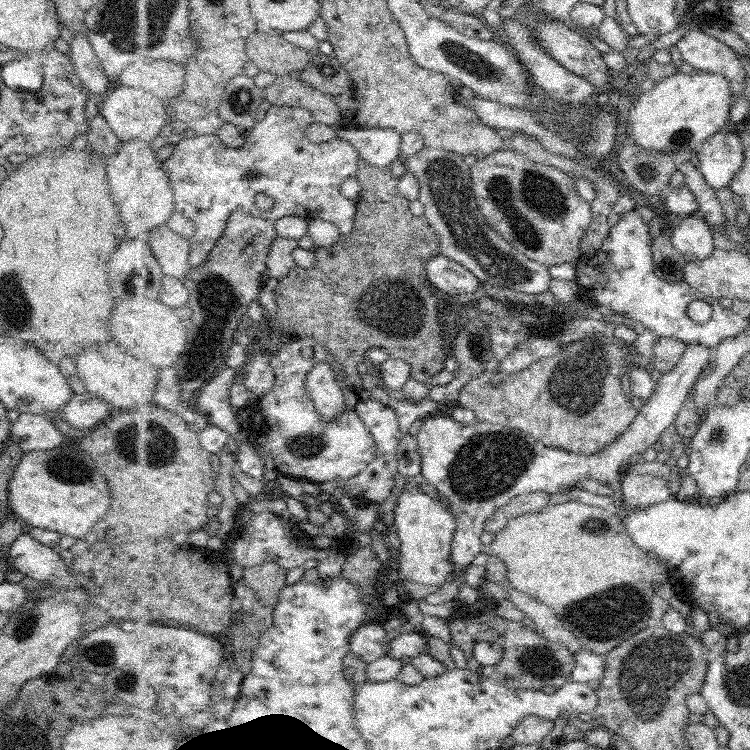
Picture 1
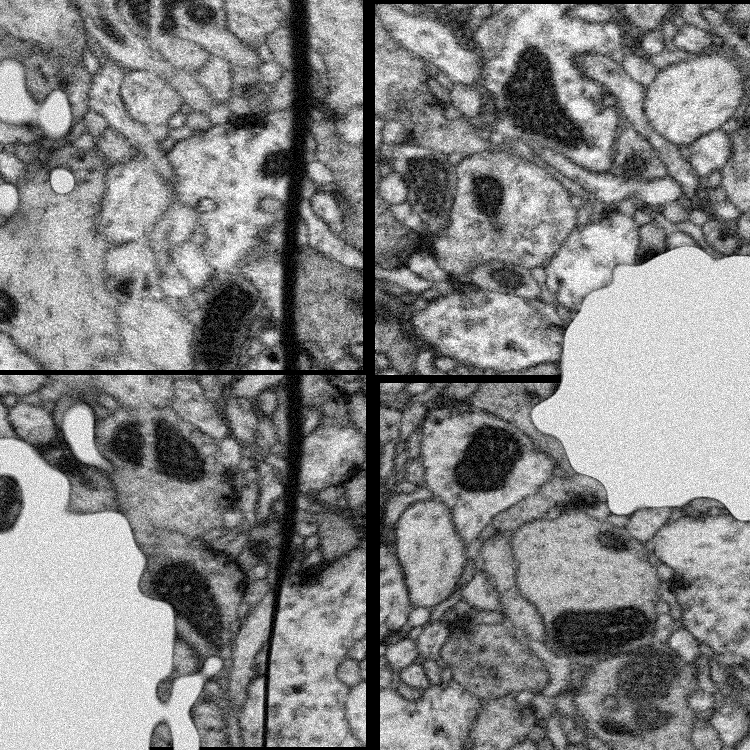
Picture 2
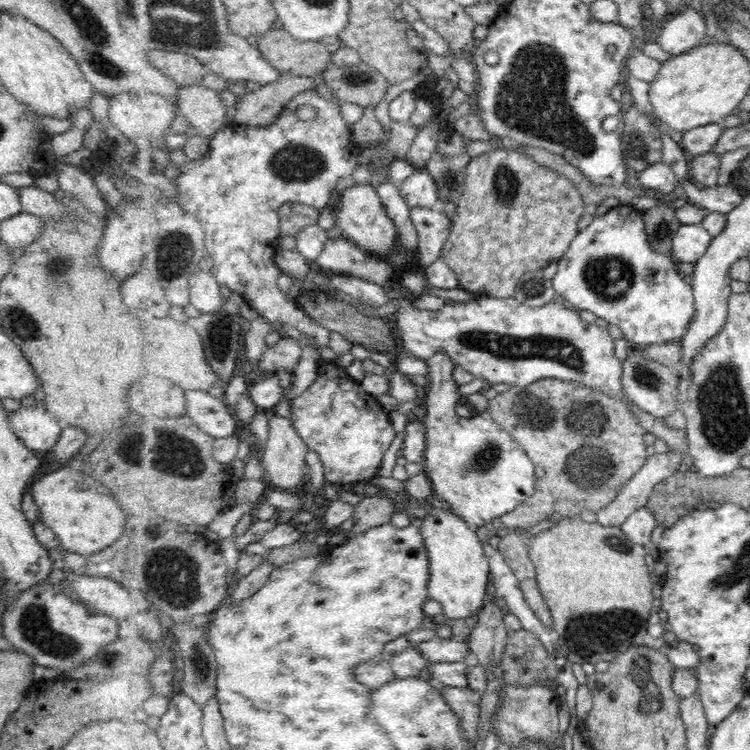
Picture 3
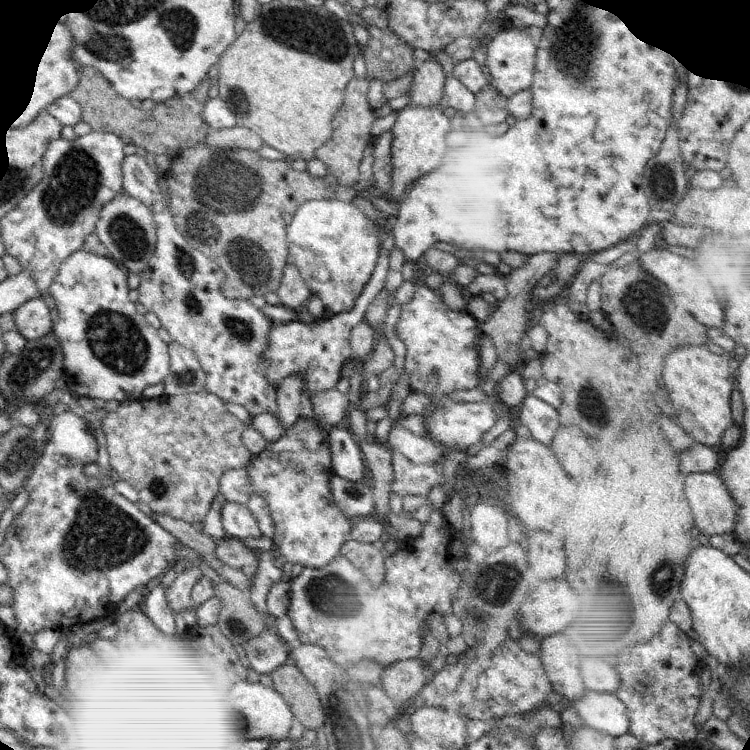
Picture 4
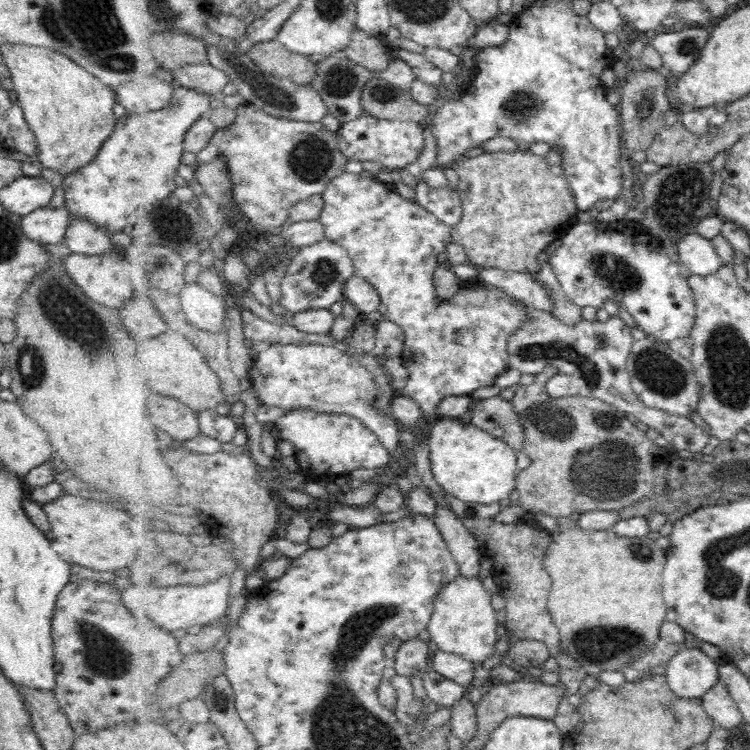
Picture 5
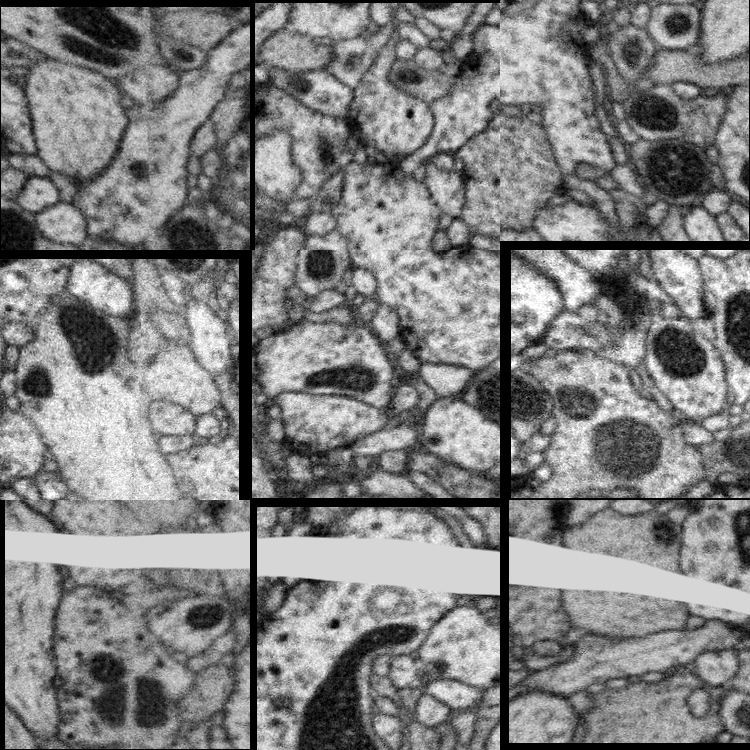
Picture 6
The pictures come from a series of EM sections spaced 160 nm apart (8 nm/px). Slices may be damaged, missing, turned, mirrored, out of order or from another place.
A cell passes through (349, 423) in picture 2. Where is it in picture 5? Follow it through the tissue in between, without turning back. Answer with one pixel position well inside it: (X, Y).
(327, 446)

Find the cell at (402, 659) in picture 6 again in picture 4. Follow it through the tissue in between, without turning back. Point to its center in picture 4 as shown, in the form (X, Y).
(490, 106)

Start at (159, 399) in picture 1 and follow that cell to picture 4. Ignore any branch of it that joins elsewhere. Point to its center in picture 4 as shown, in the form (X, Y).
(541, 418)

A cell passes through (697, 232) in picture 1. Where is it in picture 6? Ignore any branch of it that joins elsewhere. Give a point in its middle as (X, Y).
(704, 229)

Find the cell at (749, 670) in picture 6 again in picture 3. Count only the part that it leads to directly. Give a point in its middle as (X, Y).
(695, 716)

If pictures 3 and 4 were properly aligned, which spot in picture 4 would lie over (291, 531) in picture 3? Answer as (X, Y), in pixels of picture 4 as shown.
(525, 280)

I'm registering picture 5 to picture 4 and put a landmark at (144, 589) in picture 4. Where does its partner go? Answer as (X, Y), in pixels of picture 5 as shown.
(469, 75)

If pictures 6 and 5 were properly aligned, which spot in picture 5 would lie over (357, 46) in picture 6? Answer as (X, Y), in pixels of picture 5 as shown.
(349, 67)

